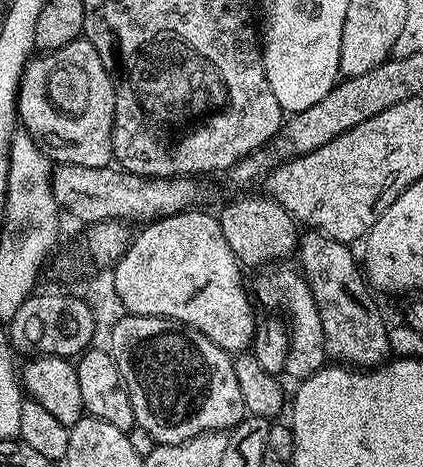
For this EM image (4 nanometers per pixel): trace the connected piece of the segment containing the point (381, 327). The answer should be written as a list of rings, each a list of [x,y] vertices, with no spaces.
[[[310,229],[298,240],[297,266],[308,281],[316,309],[320,309],[320,325],[324,329],[327,356],[354,369],[373,369],[387,362],[391,354],[390,335],[369,293],[362,291],[368,287],[368,283],[359,260],[357,263],[350,251],[353,250],[347,244]]]

